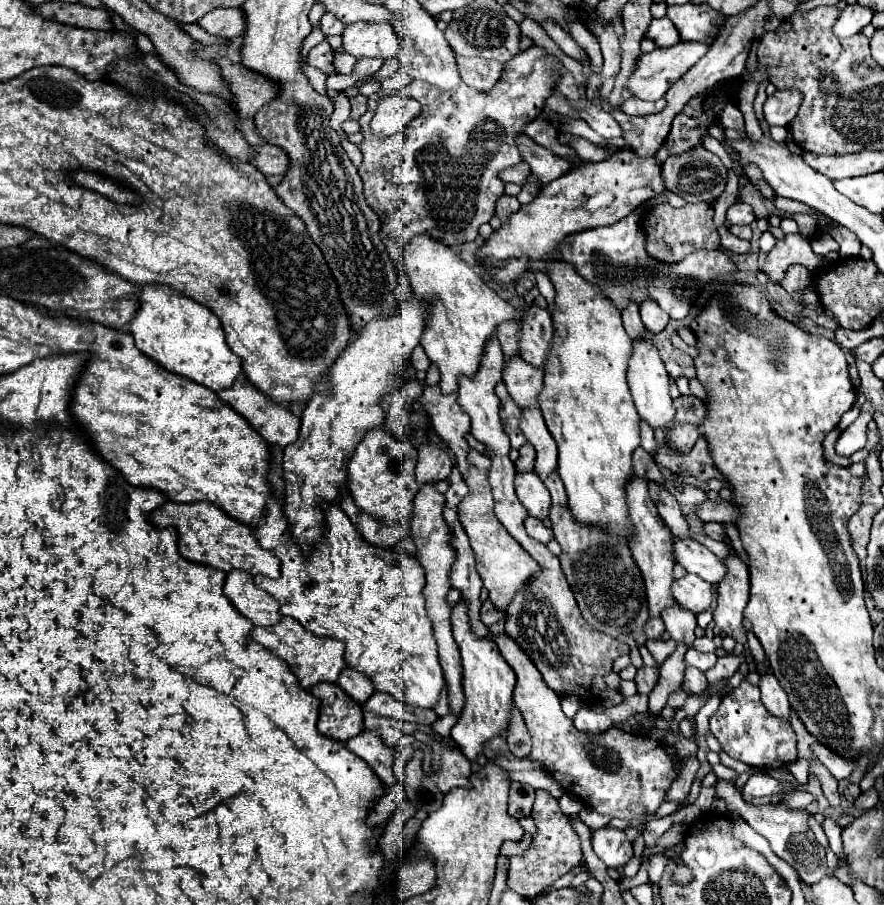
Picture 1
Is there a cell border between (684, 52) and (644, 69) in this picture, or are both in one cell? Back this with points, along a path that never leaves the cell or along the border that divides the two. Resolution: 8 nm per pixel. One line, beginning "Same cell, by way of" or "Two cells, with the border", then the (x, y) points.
Same cell, by way of (664, 62)

